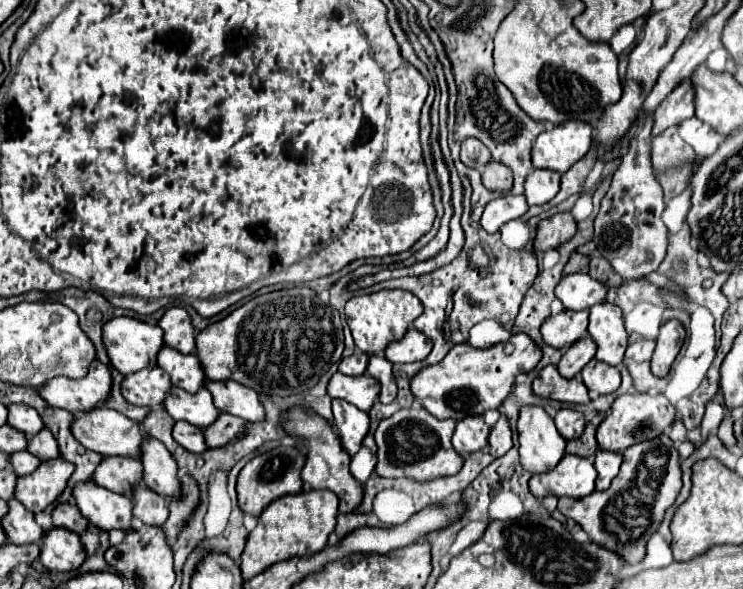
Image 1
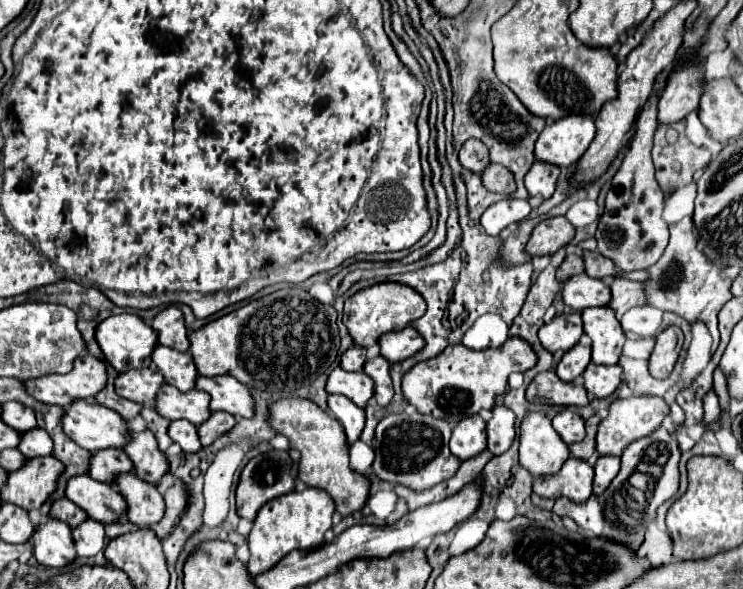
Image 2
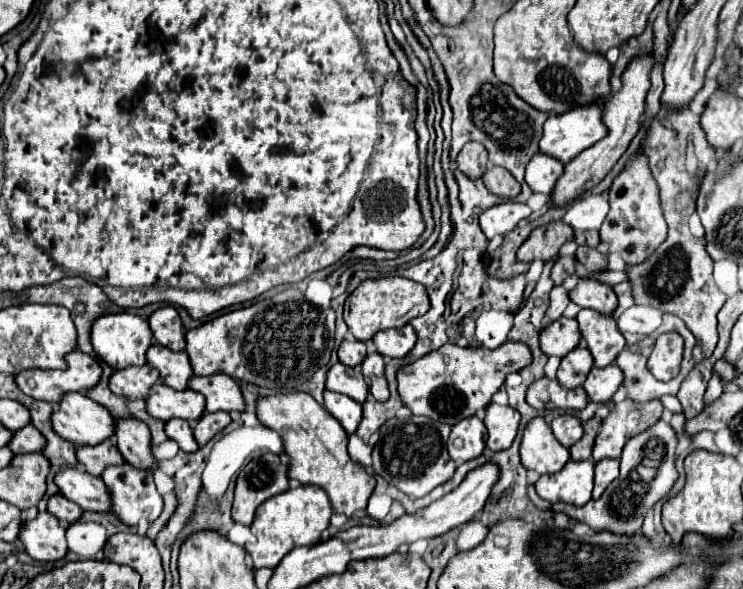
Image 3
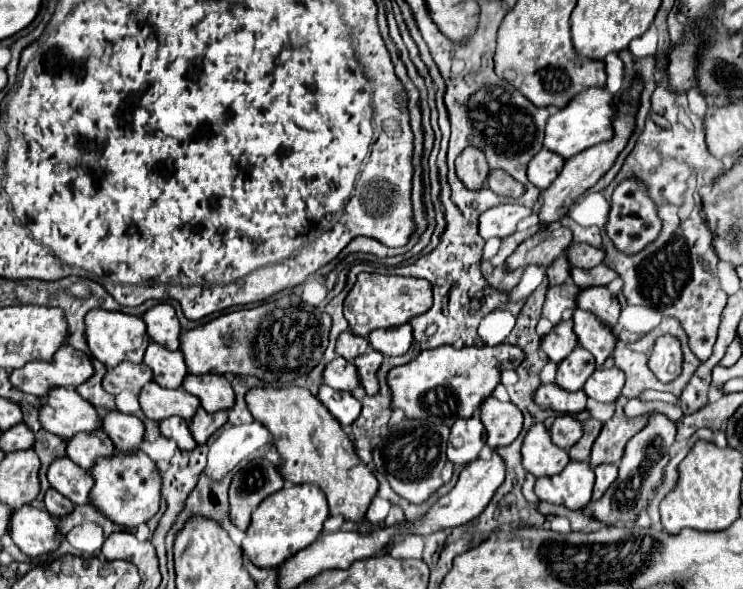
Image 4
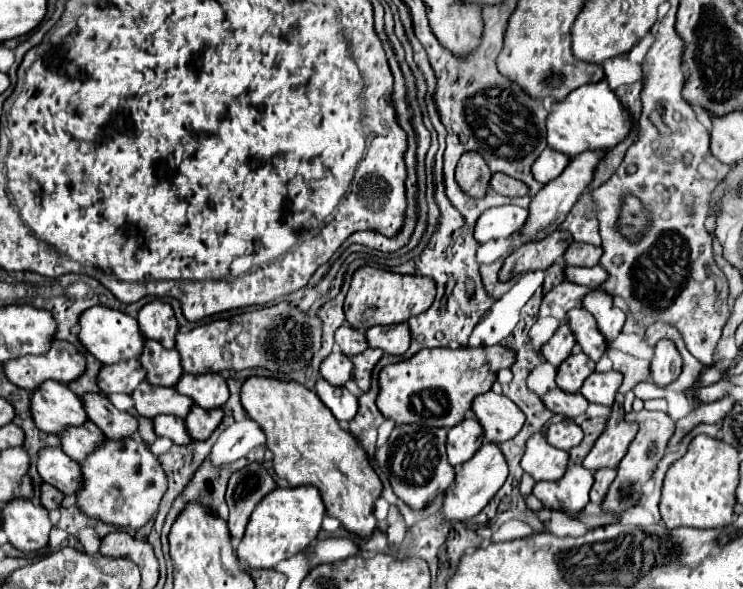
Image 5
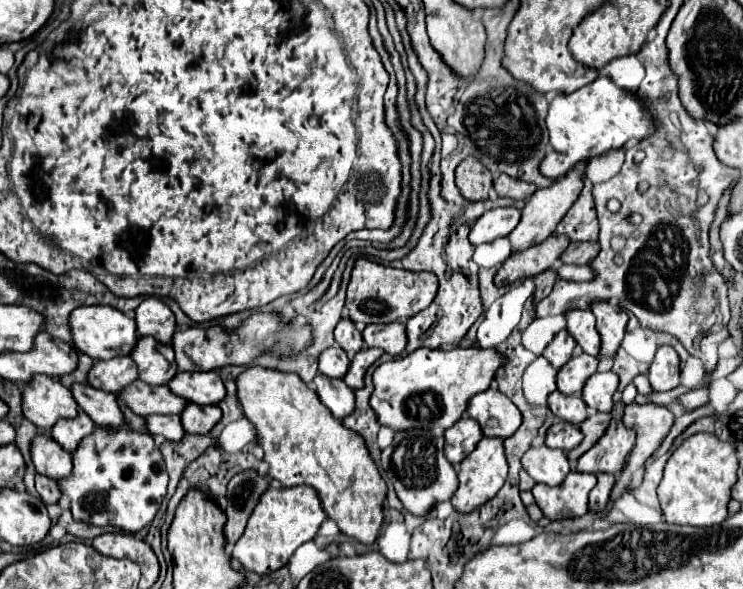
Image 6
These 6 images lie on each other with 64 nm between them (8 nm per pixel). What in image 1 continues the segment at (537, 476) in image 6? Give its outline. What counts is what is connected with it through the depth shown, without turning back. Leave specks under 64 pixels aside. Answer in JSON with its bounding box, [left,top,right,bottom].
[516,406,566,474]

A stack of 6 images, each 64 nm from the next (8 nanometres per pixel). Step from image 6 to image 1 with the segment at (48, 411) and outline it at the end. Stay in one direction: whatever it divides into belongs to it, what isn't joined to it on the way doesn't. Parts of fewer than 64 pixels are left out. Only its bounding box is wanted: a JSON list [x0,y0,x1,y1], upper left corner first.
[72,408,142,458]

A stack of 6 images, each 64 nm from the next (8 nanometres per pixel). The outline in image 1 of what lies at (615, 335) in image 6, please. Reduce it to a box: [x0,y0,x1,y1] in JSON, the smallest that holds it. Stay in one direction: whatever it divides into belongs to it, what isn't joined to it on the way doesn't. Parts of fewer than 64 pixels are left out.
[554,272,608,310]

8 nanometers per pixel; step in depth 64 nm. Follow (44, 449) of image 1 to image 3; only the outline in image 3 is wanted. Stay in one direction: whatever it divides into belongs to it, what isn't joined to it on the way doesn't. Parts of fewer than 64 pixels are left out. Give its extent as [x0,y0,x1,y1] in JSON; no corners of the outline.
[8,426,46,454]

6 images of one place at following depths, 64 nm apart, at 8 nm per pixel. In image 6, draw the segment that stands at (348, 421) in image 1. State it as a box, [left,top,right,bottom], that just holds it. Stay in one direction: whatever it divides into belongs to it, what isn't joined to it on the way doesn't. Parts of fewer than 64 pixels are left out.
[314,374,354,420]

